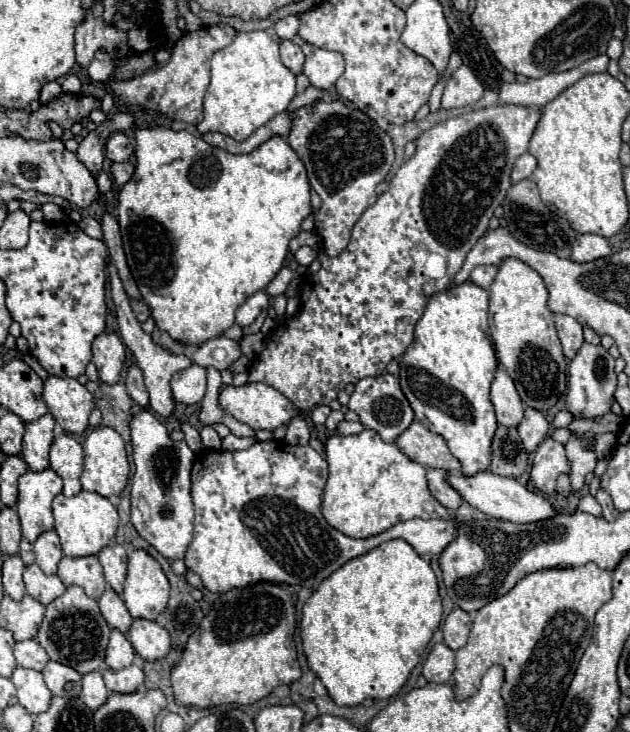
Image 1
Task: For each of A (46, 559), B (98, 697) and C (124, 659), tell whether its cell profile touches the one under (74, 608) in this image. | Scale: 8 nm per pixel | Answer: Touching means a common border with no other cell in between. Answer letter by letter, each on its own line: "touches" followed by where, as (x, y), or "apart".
A: apart
B: touches (91, 671)
C: touches (106, 647)

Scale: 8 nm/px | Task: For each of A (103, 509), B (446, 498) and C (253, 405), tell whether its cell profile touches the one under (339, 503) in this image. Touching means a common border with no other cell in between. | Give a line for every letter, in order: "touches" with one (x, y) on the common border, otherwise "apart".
A: apart
B: touches (433, 495)
C: apart

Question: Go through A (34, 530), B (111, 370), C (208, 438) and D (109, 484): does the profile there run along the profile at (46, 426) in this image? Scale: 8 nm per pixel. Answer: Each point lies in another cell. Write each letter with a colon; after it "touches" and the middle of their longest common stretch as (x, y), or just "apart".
A: touches (39, 470)
B: apart
C: apart
D: apart

